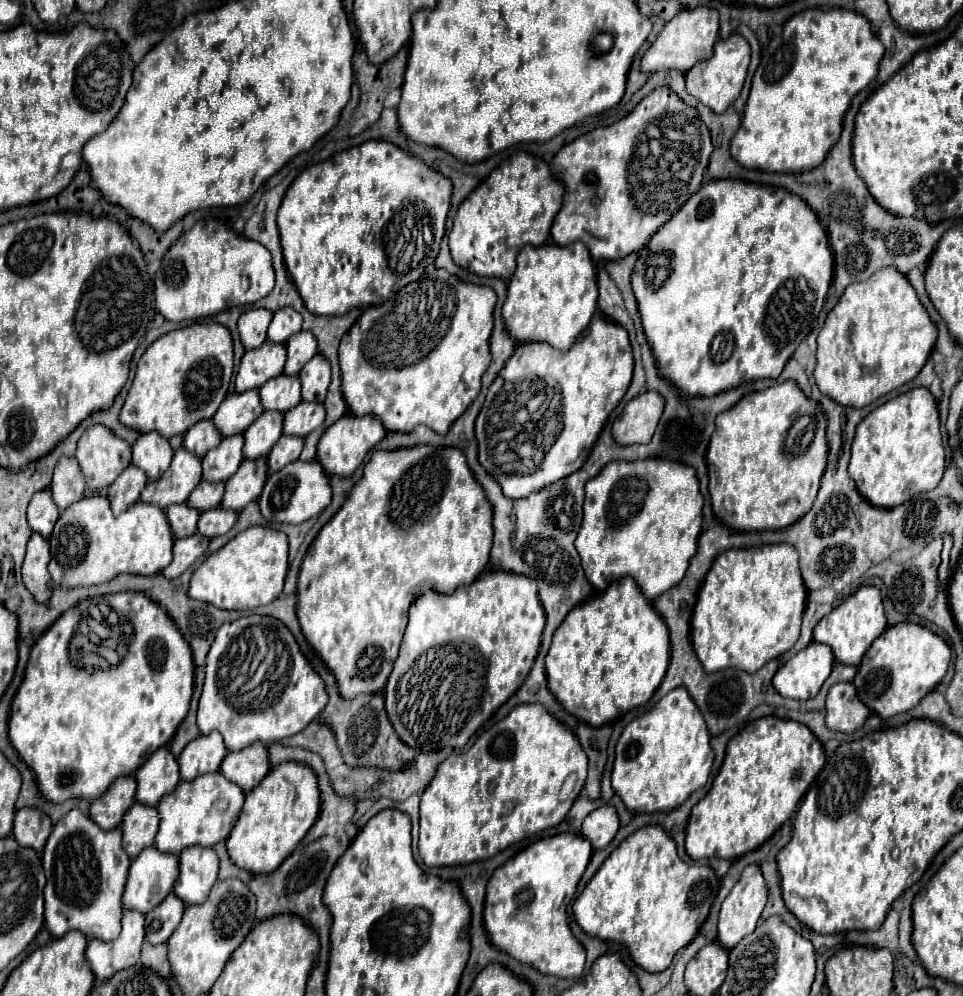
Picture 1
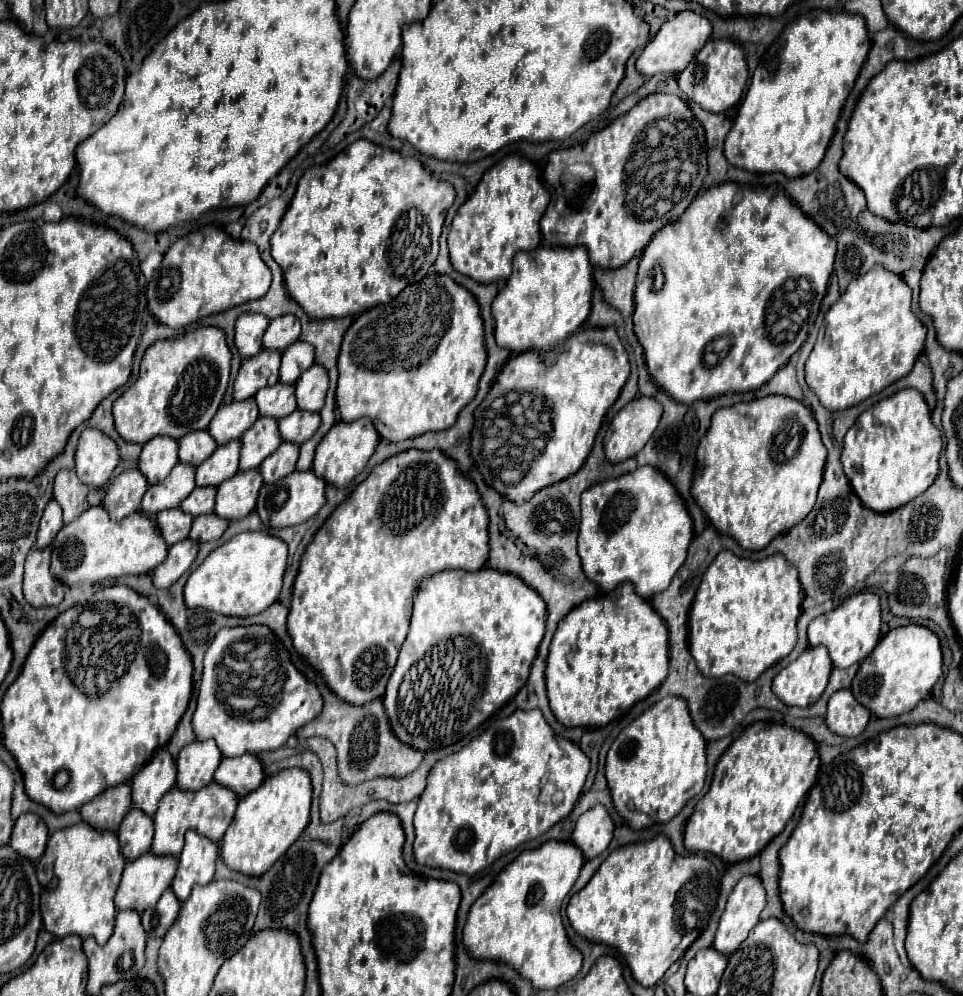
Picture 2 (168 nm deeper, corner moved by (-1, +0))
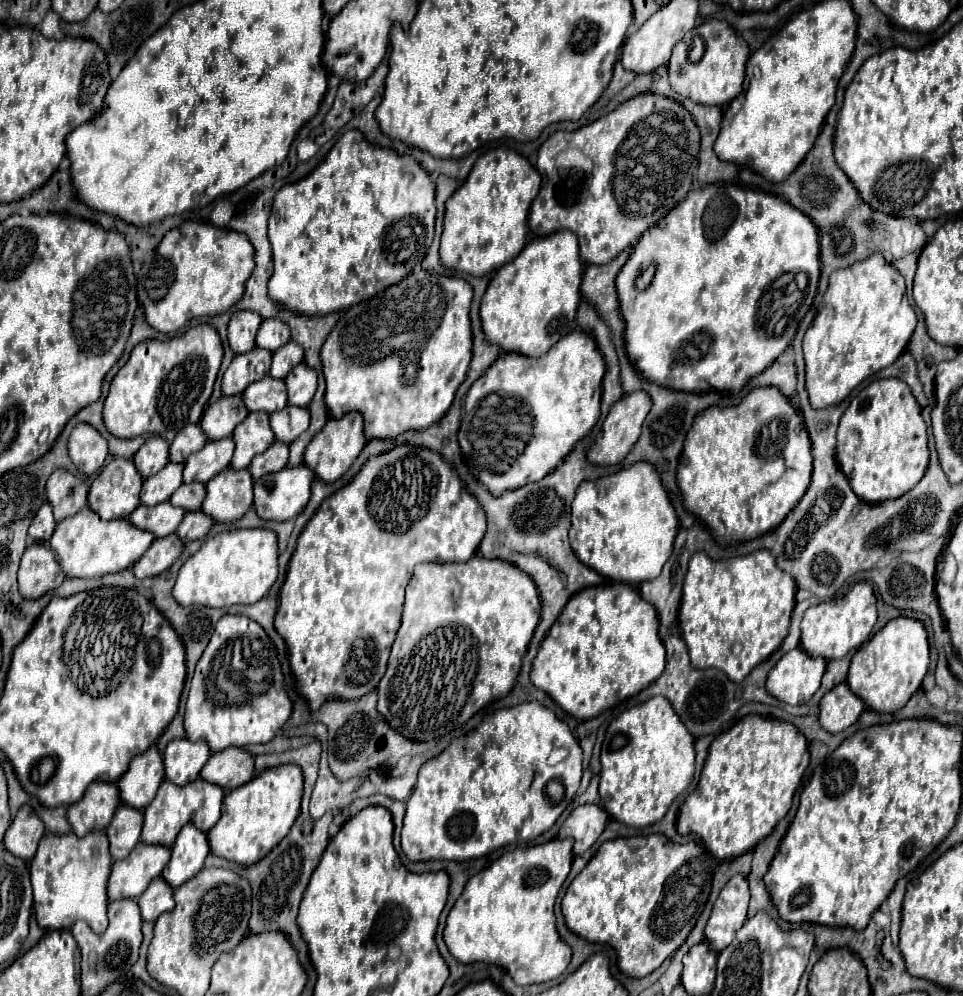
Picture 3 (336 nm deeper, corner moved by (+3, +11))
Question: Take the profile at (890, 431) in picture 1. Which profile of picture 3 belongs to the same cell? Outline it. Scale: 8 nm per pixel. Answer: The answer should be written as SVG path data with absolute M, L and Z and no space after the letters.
M880 379L864 387L840 419L836 453L840 469L862 501L880 503L910 491L928 467L928 431L910 387L900 379Z

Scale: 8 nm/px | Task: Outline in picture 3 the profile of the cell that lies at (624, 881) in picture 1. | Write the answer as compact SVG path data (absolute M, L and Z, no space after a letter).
M660 833L656 835L648 835L648 837L618 837L618 839L612 839L612 841L606 841L600 845L598 853L590 859L590 863L584 867L584 871L580 875L576 875L576 879L570 883L564 899L562 899L562 913L564 913L564 919L566 919L566 927L580 935L582 939L590 941L590 943L608 943L616 949L616 955L618 955L618 967L622 969L622 973L630 975L630 977L646 977L650 975L654 969L658 969L662 965L662 961L670 955L676 953L676 949L684 943L684 939L688 937L688 933L692 931L692 927L696 925L706 901L708 901L708 895L710 895L710 883L712 883L712 855L700 847L698 843L690 841L690 843L672 843L668 837L662 837Z

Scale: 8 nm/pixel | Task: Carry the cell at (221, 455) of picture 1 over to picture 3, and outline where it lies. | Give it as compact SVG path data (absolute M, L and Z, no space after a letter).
M232 437L220 441L208 441L198 453L192 453L184 463L184 483L208 483L216 473L230 465L234 453Z

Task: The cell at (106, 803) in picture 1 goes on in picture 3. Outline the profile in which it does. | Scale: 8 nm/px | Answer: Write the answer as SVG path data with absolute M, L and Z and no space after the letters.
M112 781L92 783L84 797L68 807L68 821L78 837L92 829L106 829L120 805L120 791Z

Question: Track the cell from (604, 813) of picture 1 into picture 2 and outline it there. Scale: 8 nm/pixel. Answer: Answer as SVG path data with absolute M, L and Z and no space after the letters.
M594 806L578 818L572 832L572 842L578 844L580 850L584 852L584 858L590 860L608 848L612 832L614 832L614 822L608 816L606 808Z

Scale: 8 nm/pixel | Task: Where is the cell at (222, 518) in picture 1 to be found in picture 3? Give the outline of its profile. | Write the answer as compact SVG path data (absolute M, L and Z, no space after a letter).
M188 511L184 515L184 521L178 527L178 535L182 539L186 539L186 543L194 541L194 539L202 539L210 531L212 523L214 523L214 519L208 517L204 511Z

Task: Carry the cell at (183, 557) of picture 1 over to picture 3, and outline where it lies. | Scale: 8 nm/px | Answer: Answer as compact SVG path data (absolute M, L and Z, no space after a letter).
M176 533L156 539L152 543L152 547L148 549L148 553L144 553L144 557L140 557L140 561L136 561L134 575L138 579L160 575L162 571L170 569L176 563L176 559L182 555L182 551L184 551L184 541Z

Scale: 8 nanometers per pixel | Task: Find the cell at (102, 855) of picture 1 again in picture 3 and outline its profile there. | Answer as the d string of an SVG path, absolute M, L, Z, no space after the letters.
M94 829L84 837L76 833L44 835L36 857L30 861L30 877L34 889L34 913L44 929L68 929L76 921L86 921L92 931L104 933L108 927L106 881L112 869L112 855L106 831Z

